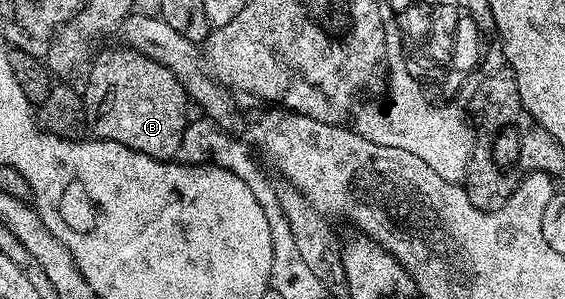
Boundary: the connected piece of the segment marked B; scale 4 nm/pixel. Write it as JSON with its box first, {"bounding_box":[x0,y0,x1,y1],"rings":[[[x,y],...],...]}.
{"bounding_box":[83,46,187,161],"rings":[[[118,46],[99,52],[88,65],[89,81],[83,87],[88,131],[96,139],[119,142],[139,154],[172,161],[173,155],[182,151],[187,123],[187,97],[175,73],[133,48]]]}

